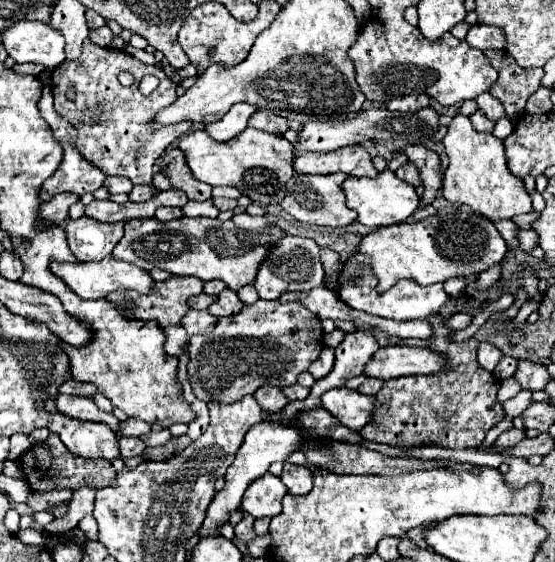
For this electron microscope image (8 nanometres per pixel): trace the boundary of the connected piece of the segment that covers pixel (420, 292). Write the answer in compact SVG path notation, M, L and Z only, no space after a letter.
M355 248L349 258L343 262L343 270L339 274L339 298L347 302L353 310L363 310L373 316L381 318L395 318L395 320L411 320L411 318L427 318L427 314L439 312L443 304L447 304L449 294L443 290L443 284L431 284L431 286L419 286L417 282L397 282L391 290L387 292L377 292L375 290L375 274L371 274L371 268L367 266L367 258L359 254Z

